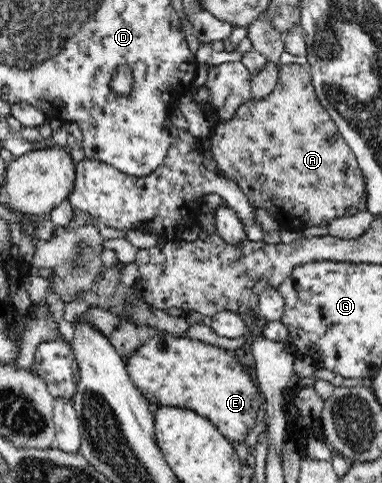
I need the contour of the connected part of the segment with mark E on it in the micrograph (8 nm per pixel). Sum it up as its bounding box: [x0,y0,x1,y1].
[127,333,266,442]

